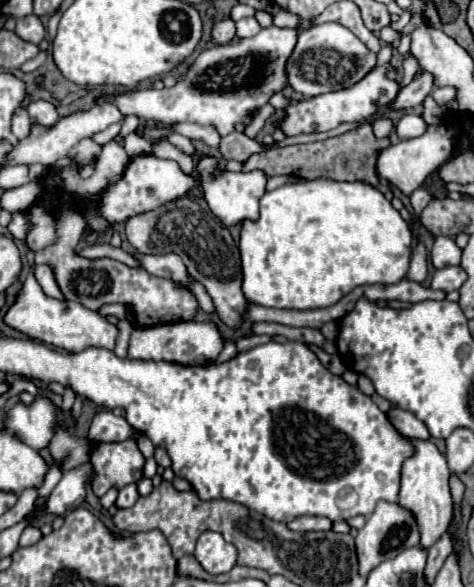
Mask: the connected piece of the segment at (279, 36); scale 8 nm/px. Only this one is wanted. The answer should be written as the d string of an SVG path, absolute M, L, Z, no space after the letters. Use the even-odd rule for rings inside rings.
M265 28L253 38L243 38L239 42L231 42L225 46L213 46L209 50L203 50L199 58L193 62L189 74L181 78L173 88L163 90L135 90L127 94L103 94L95 98L97 104L101 102L113 102L125 116L137 114L145 122L157 122L157 124L175 124L175 122L197 122L197 124L213 124L221 136L227 136L233 132L235 122L249 124L253 118L253 112L267 104L273 92L279 92L283 86L287 86L285 76L285 62L297 42L297 30L291 28ZM253 58L255 62L255 76L249 80L243 80L241 84L229 84L229 62Z

